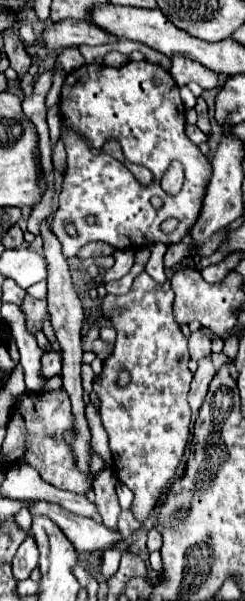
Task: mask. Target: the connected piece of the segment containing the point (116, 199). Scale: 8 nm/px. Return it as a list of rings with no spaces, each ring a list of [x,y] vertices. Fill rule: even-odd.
[[[129,61],[119,69],[83,65],[67,73],[59,107],[67,127],[61,133],[67,151],[67,175],[57,197],[51,229],[61,241],[63,255],[75,257],[77,251],[91,241],[103,241],[115,249],[147,247],[155,241],[165,245],[177,243],[199,217],[205,183],[211,177],[211,163],[185,135],[185,105],[169,71],[149,61]],[[155,77],[161,79],[161,85],[153,83]],[[109,137],[121,143],[127,161],[143,165],[153,173],[155,179],[149,185],[141,185],[135,175],[111,155],[103,155],[101,147]],[[173,159],[181,161],[185,167],[183,189],[175,197],[161,189],[161,177]],[[153,195],[163,201],[161,209],[151,205],[149,199]],[[89,215],[95,217],[95,225],[87,225]],[[171,217],[175,217],[179,225],[173,233],[165,235],[161,223]],[[65,219],[71,219],[77,227],[79,235],[75,239],[65,233]]]

